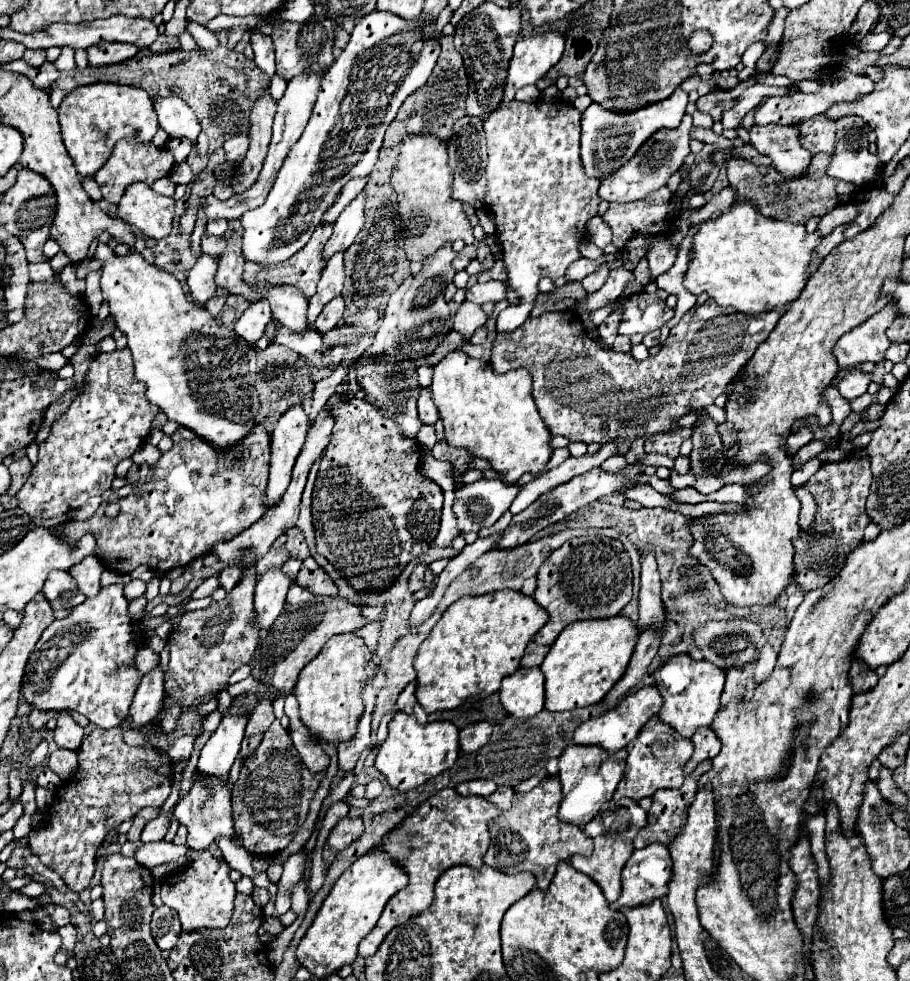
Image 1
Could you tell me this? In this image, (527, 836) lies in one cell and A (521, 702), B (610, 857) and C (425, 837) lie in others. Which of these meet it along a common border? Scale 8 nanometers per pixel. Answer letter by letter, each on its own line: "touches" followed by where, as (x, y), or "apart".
A: apart
B: touches (592, 846)
C: touches (490, 836)

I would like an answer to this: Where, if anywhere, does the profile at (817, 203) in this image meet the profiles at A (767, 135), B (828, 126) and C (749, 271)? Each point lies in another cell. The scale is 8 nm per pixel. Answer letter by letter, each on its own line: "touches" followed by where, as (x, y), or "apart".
A: touches (793, 177)
B: touches (822, 153)
C: touches (767, 214)

